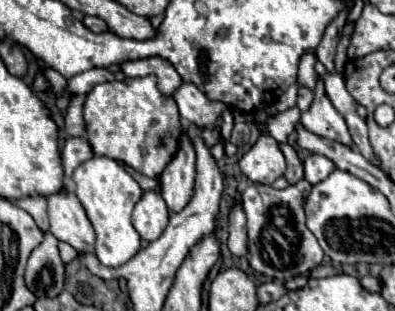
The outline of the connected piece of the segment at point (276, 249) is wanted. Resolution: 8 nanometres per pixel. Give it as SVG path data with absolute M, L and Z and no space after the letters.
M301 180L285 190L275 190L273 186L251 184L241 194L241 204L247 216L247 232L249 232L249 264L255 272L273 278L275 282L287 282L295 276L309 274L323 260L323 250L313 236L313 232L305 226L303 202L309 196L311 184Z

